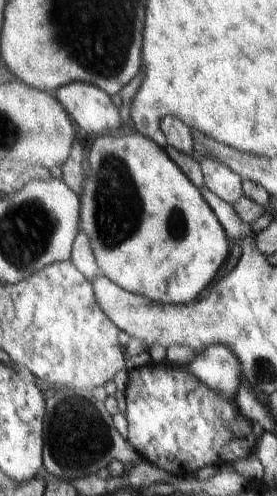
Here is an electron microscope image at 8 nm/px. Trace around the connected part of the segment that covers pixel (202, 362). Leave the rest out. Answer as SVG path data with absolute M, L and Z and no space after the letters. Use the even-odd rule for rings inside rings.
M208 346L195 353L189 364L176 366L186 367L186 371L221 396L231 398L238 391L240 366L227 347Z

